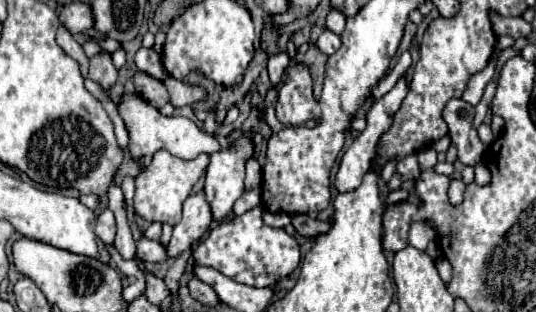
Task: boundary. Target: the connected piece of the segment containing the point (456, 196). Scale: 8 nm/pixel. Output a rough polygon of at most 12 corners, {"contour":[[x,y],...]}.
{"contour":[[461,179],[450,181],[448,197],[453,205],[463,201],[466,185]]}

